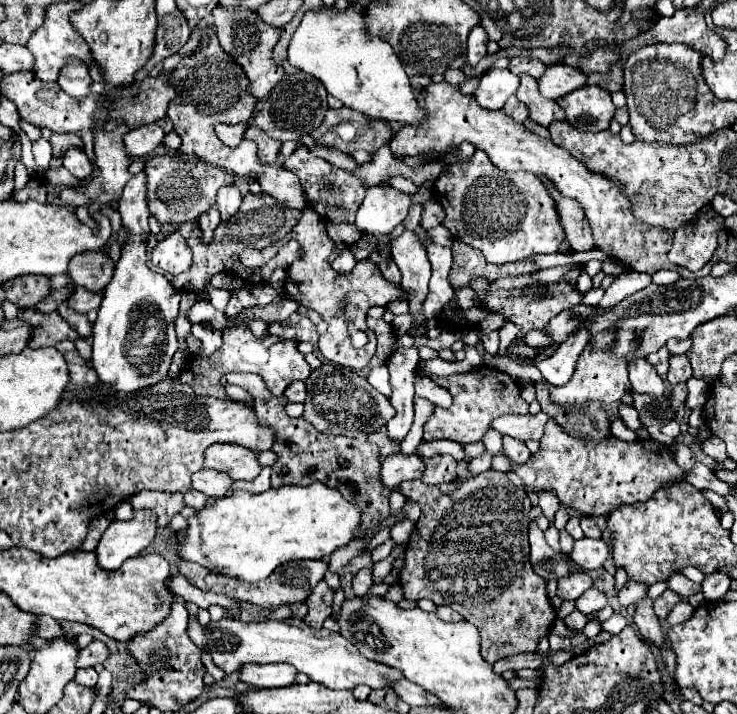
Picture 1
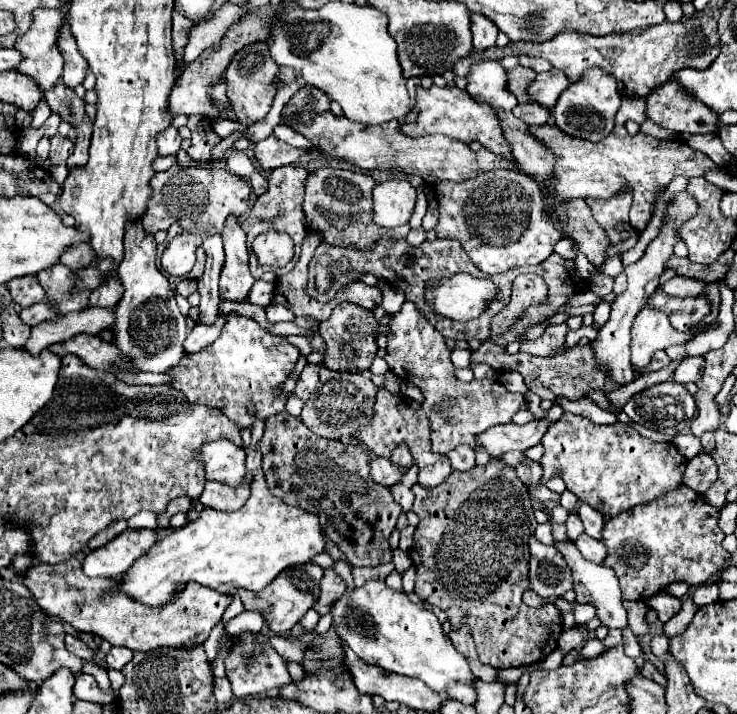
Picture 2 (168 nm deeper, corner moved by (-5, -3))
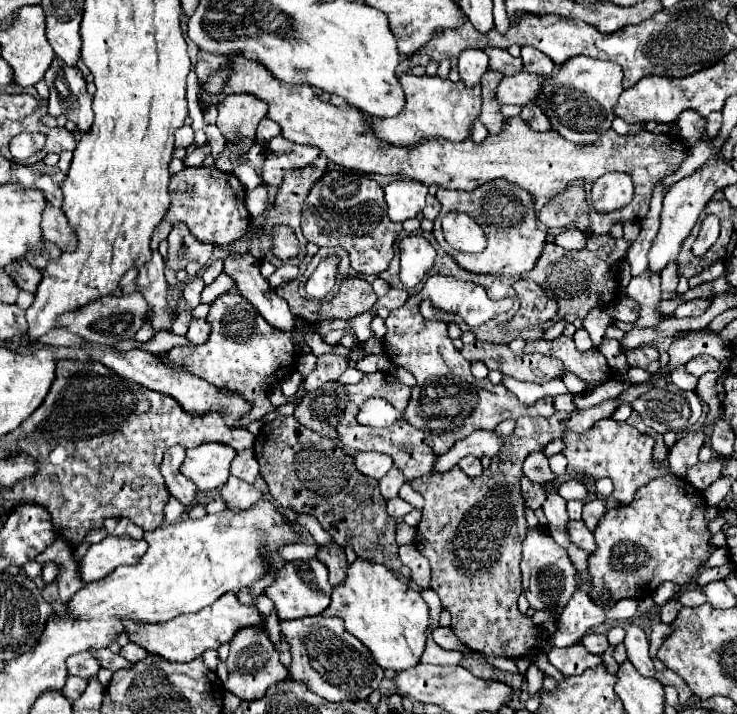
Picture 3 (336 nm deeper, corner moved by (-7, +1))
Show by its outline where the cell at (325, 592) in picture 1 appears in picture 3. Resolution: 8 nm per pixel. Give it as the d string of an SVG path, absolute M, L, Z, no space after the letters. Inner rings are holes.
M332 543L328 547L318 547L316 559L320 559L328 567L328 571L330 571L330 583L332 585L342 583L342 579L346 575L346 569L348 569L346 555L344 555L342 547L338 547L336 543Z

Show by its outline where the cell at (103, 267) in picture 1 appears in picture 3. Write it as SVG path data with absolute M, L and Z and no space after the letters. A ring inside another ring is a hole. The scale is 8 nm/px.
M50 203L46 205L46 211L42 213L42 235L48 241L58 243L58 247L64 251L72 251L72 247L76 247L74 233L70 231L66 217L62 215L62 209L58 209Z

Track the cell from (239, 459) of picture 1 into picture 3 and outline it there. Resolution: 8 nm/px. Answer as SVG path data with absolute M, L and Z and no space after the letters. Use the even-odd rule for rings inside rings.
M202 443L186 451L182 475L186 475L198 491L218 489L230 475L230 463L236 451L222 443Z

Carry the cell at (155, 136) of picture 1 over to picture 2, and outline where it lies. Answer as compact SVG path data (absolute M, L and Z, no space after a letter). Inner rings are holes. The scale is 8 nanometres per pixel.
M168 127L166 131L162 131L156 139L156 145L158 145L158 155L176 155L178 149L180 149L180 143L182 143L182 137L178 135L178 129L174 127Z

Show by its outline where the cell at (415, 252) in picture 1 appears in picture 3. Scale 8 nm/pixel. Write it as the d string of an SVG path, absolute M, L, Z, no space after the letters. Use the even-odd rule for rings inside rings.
M412 295L406 305L390 311L386 319L388 333L384 335L386 357L404 369L408 369L416 385L412 387L412 397L404 413L410 415L408 423L424 431L426 443L436 455L446 453L456 441L464 439L476 429L494 429L504 419L518 419L522 415L550 417L556 413L554 399L544 397L534 407L524 407L518 397L508 391L502 383L492 385L488 379L478 381L470 371L470 361L466 361L448 337L446 325L442 321L426 321L420 313L420 297Z

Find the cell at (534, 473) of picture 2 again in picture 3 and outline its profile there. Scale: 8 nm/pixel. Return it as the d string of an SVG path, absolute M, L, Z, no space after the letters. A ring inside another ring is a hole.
M522 479L522 497L526 501L526 507L536 511L544 503L544 491L540 485L532 483L530 479Z

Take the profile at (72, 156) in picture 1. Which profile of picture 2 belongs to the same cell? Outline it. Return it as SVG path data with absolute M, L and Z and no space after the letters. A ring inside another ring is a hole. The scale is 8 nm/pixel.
M62 79L56 83L56 87L46 91L44 97L52 113L58 113L62 121L68 121L78 131L74 153L66 161L68 169L84 167L84 163L88 163L88 147L90 147L90 137L92 137L92 125L86 117L84 101L72 89L68 89Z

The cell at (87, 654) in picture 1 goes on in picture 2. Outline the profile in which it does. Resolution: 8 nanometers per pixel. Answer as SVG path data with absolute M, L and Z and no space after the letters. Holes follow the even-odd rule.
M112 647L106 653L108 669L122 669L132 659L132 651L128 647Z

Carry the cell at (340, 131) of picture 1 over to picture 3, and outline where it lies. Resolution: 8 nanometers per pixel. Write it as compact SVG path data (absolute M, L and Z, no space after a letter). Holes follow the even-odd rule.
M198 51L198 63L196 63L196 75L200 79L200 83L206 83L206 79L210 75L214 75L214 71L220 71L228 67L230 75L222 87L222 95L210 95L206 91L200 91L200 109L204 111L210 105L218 105L222 99L226 99L232 93L250 93L262 101L268 103L268 119L276 121L282 129L282 135L286 139L290 139L292 143L300 143L300 145L314 145L320 147L322 153L334 161L336 165L342 165L346 169L352 171L364 171L364 173L378 173L378 175L402 175L414 181L420 181L424 185L438 185L444 189L460 189L460 191L472 191L484 183L490 183L494 179L506 179L510 183L520 185L522 189L526 189L530 195L536 197L536 211L540 211L540 207L544 203L548 203L556 193L560 193L566 185L570 185L574 179L584 177L586 183L594 183L598 177L602 177L608 171L622 171L622 173L630 173L630 177L634 179L634 199L630 201L630 209L622 209L622 211L614 211L612 215L600 215L600 213L590 213L590 229L596 235L608 233L610 227L622 219L622 221L638 221L648 213L648 203L650 203L650 195L654 185L664 179L666 175L676 173L678 165L682 163L682 159L686 157L686 149L682 147L680 139L670 139L670 135L654 135L648 131L640 131L638 135L618 135L614 129L606 131L606 135L602 135L596 143L592 145L574 145L566 139L562 139L562 135L558 135L556 131L546 131L546 133L538 133L532 131L520 117L516 119L506 119L506 127L498 133L498 135L488 135L482 143L474 143L472 139L464 139L458 143L446 141L446 139L432 139L426 143L418 143L414 147L396 147L390 143L382 143L380 139L374 137L372 129L366 125L362 113L356 107L350 107L348 103L336 107L332 103L324 103L320 101L314 91L310 89L310 85L286 85L280 83L278 79L274 79L268 71L264 71L256 61L244 57L244 55L212 55L206 51Z

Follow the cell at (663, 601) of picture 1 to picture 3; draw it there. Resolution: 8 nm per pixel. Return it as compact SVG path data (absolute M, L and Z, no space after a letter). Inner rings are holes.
M670 599L662 609L660 609L660 621L662 623L672 623L674 619L676 619L676 615L678 615L678 611L682 609L682 603L678 601L678 599Z

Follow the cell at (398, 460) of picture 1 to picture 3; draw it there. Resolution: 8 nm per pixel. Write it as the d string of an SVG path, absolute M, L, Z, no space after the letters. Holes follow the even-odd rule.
M376 451L374 453L354 453L352 459L362 475L372 477L376 481L380 481L392 467L392 459L388 455L376 453Z

